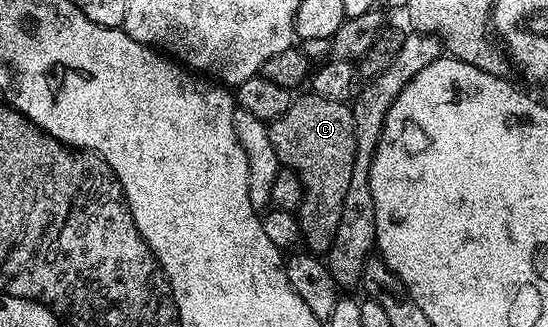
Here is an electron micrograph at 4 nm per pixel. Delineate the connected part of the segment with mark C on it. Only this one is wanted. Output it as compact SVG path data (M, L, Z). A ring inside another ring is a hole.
M310 91L304 93L304 97L292 100L285 115L270 122L269 139L273 139L280 166L292 169L303 187L303 199L297 210L302 244L312 254L323 255L337 235L337 223L341 223L341 207L345 191L349 191L349 179L353 179L357 143L350 104L318 97Z

